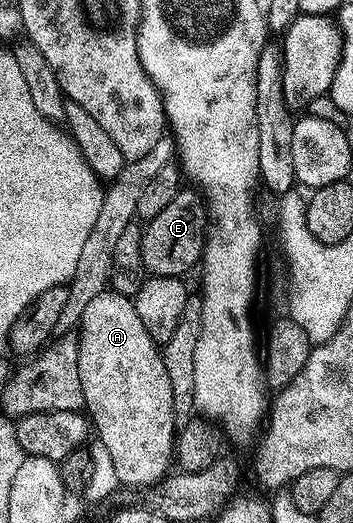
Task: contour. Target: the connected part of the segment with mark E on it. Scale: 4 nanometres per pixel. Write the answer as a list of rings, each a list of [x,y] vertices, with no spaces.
[[[183,189],[176,193],[176,197],[172,197],[172,201],[167,205],[161,213],[156,213],[156,217],[152,217],[145,224],[142,232],[142,260],[150,275],[177,275],[185,276],[185,271],[190,271],[199,266],[202,258],[202,246],[206,244],[206,205],[197,190]]]

